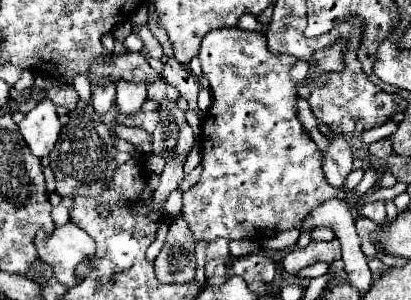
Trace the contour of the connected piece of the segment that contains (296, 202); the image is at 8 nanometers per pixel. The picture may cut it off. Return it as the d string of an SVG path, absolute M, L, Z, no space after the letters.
M222 27L210 31L202 39L200 62L208 77L212 107L202 121L202 175L200 181L184 193L182 217L190 225L196 241L222 239L262 239L292 227L300 227L302 219L326 199L346 199L344 191L334 189L322 171L322 153L302 127L296 111L298 87L288 77L296 59L274 55L266 49L264 33L242 31L238 27Z

